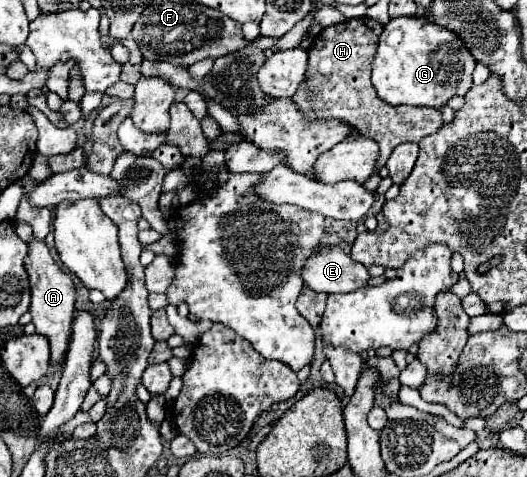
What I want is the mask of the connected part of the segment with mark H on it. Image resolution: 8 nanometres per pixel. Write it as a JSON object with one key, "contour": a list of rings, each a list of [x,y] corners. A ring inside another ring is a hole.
{"contour":[[[368,16],[344,20],[340,24],[324,28],[308,50],[308,70],[306,78],[300,84],[298,92],[292,96],[298,110],[306,116],[306,120],[314,118],[338,118],[360,134],[370,136],[380,146],[378,168],[366,180],[366,188],[376,192],[380,184],[380,170],[386,166],[390,152],[402,142],[418,142],[428,134],[434,134],[442,128],[442,112],[438,108],[410,108],[410,106],[392,106],[376,96],[370,68],[372,58],[376,54],[376,44],[382,36],[382,24]]]}

